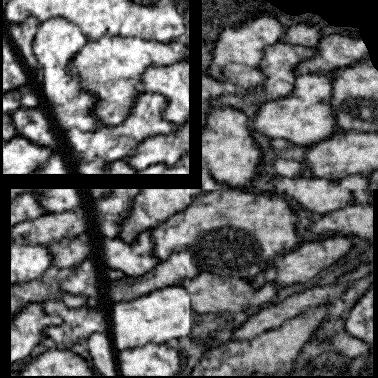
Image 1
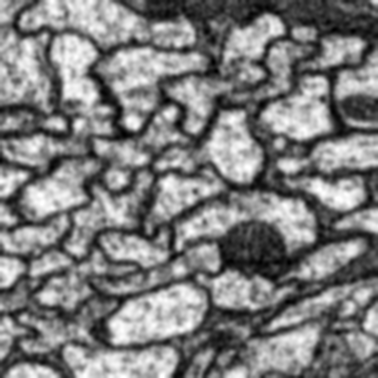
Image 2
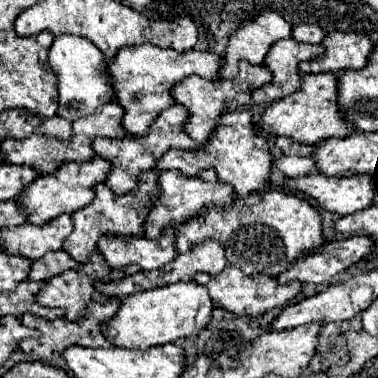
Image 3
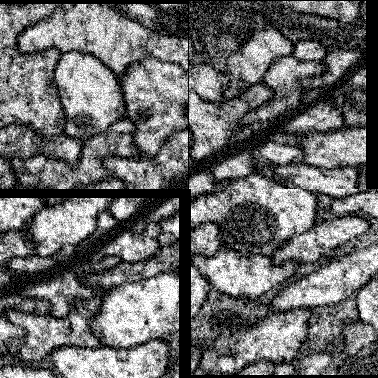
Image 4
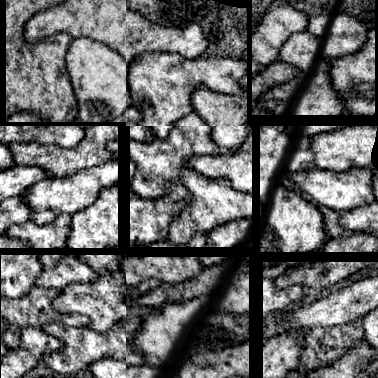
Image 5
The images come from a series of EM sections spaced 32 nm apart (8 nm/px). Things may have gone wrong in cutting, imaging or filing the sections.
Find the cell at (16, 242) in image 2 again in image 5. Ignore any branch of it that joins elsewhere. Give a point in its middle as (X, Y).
(45, 239)

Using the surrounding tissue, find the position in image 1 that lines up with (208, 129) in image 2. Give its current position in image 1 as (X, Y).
(208, 133)

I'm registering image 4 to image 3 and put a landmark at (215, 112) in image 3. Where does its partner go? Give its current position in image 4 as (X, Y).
(214, 131)

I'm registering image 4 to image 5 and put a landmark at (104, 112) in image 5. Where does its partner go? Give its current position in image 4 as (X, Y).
(92, 128)

